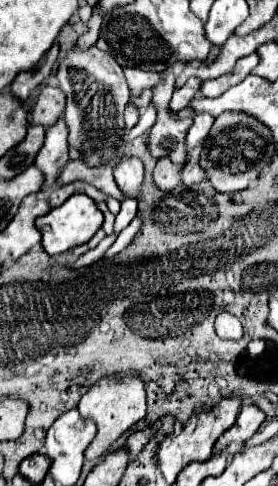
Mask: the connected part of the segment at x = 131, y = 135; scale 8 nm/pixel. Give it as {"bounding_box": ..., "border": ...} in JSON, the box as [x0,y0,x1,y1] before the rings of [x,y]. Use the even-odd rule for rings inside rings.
{"bounding_box":[122,103,156,143],"border":[[[150,103],[147,109],[140,114],[138,123],[122,137],[124,143],[129,143],[136,137],[148,132],[149,129],[154,125],[156,117],[156,109],[153,104]]]}

